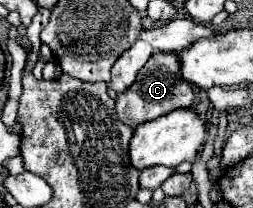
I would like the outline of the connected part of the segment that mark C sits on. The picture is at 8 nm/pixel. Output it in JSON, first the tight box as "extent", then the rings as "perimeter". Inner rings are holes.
{"extent":[117,53,195,127],"perimeter":[[[159,53],[159,55],[153,55],[145,67],[139,71],[135,83],[117,95],[117,115],[119,115],[119,121],[123,121],[125,125],[129,127],[137,127],[141,123],[147,123],[147,121],[153,121],[161,115],[167,115],[175,109],[187,109],[191,107],[195,99],[195,93],[193,93],[193,87],[189,83],[185,83],[179,75],[179,59],[175,53]]]}

